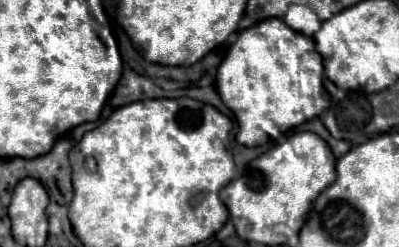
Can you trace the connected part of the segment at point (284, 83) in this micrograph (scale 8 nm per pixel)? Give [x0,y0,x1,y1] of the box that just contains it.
[217,18,329,146]

